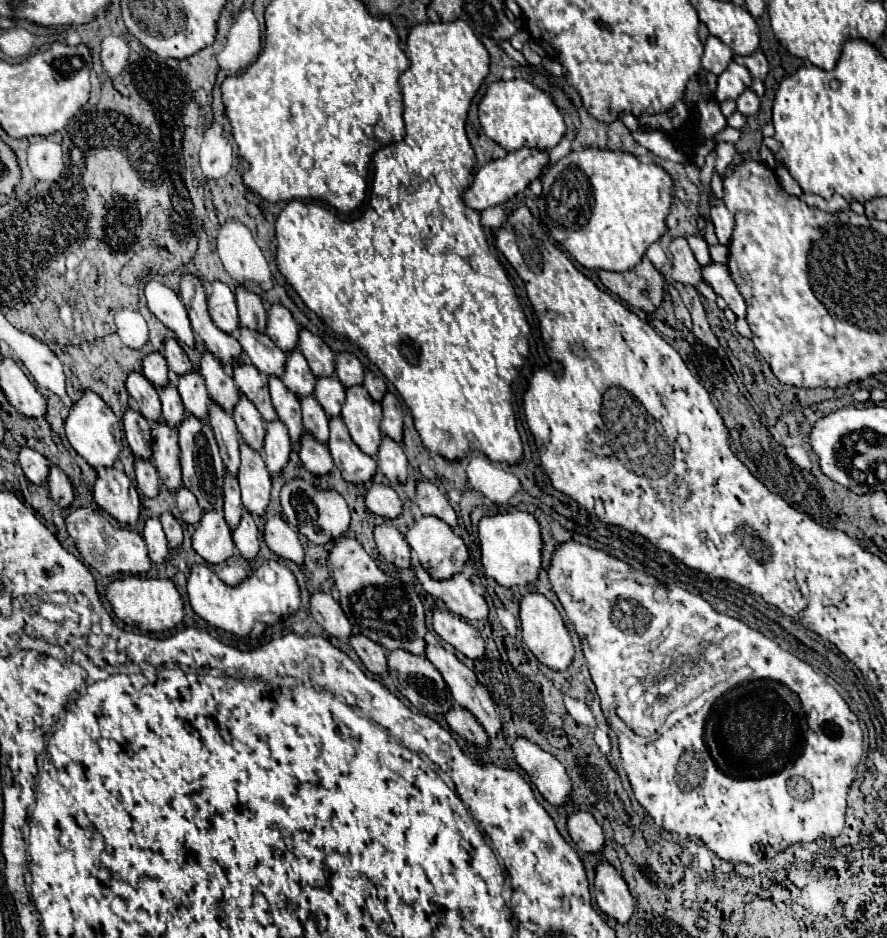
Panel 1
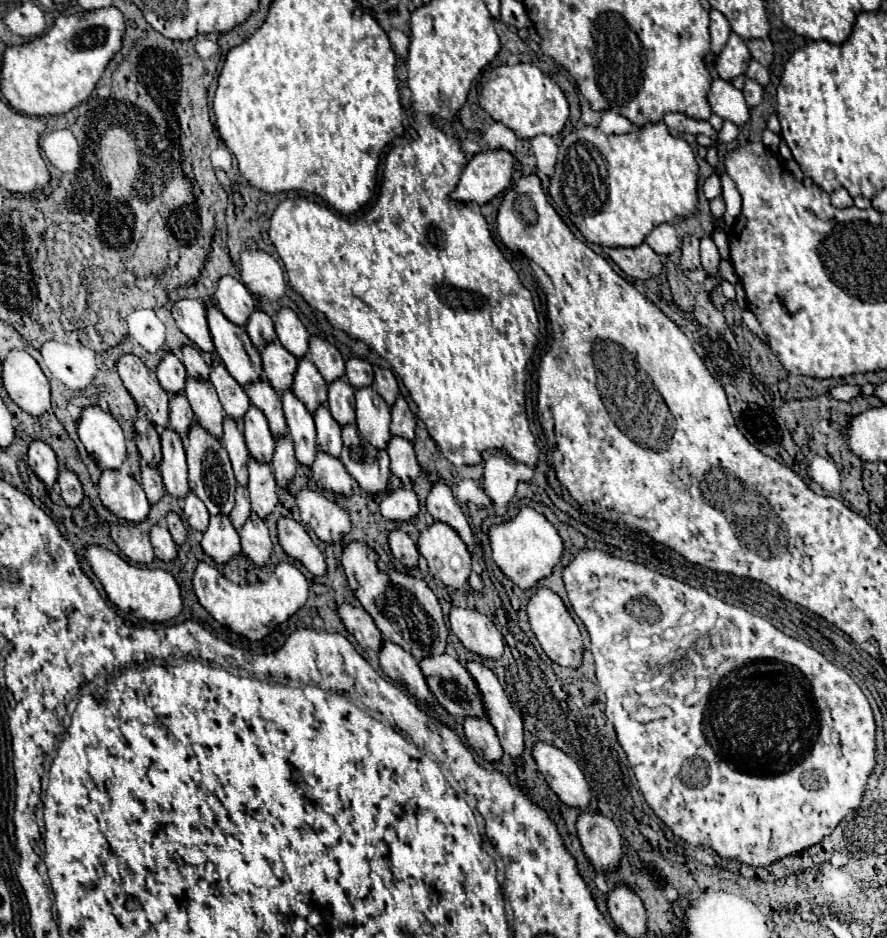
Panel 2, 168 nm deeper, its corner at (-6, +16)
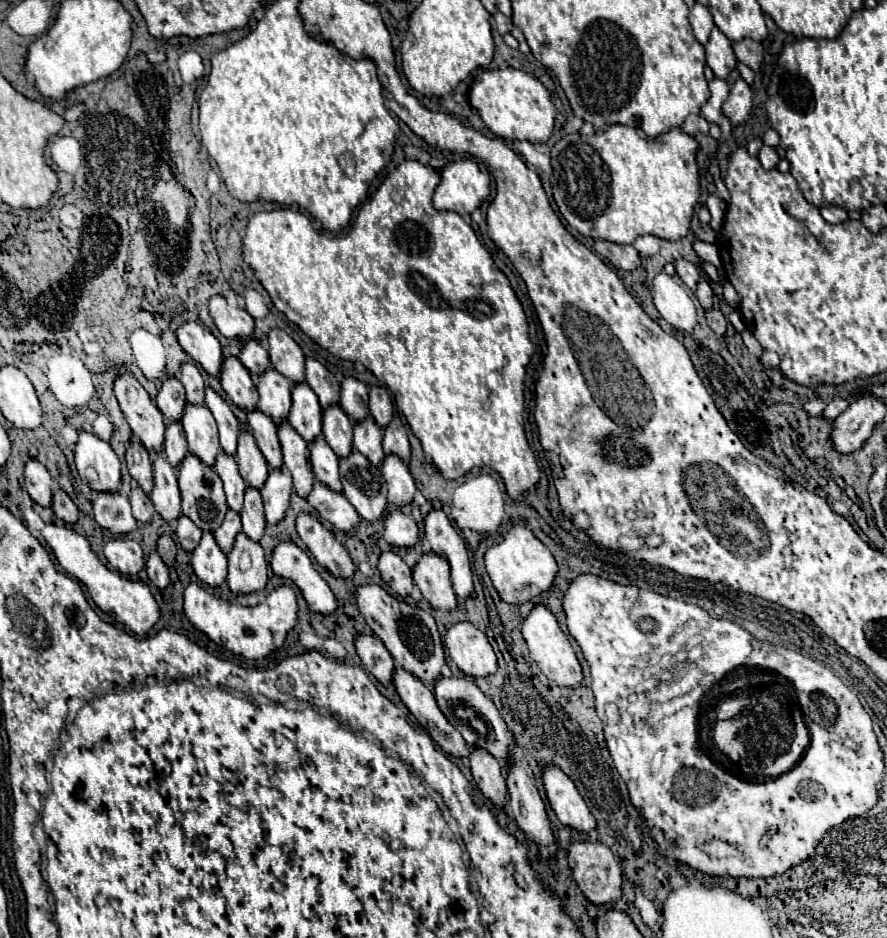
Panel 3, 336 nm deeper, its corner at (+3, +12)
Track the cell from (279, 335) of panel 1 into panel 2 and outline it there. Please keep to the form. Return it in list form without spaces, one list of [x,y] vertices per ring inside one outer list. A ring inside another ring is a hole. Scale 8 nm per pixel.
[[[281,308],[275,314],[275,332],[279,342],[295,356],[303,358],[309,350],[309,332],[291,308]]]

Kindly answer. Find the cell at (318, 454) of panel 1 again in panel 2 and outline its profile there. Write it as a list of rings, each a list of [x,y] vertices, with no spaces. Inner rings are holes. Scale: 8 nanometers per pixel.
[[[317,448],[315,462],[311,464],[311,472],[313,472],[313,478],[319,488],[325,488],[325,490],[331,490],[337,494],[351,492],[353,478],[345,470],[343,462],[335,456],[327,456],[327,452],[323,452],[321,448]]]

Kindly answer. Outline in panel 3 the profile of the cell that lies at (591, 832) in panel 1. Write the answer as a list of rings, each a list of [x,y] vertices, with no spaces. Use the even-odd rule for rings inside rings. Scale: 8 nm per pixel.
[[[574,842],[568,860],[578,888],[592,904],[602,906],[622,896],[622,870],[608,846]]]

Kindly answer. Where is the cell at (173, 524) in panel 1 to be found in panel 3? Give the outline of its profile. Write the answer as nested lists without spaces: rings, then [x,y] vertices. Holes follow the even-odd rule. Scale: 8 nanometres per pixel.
[[[160,536],[158,540],[158,556],[164,560],[166,566],[172,566],[174,564],[174,558],[176,558],[176,544],[170,536]]]

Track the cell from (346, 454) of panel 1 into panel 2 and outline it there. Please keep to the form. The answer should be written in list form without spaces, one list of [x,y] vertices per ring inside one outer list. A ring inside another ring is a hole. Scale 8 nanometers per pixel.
[[[345,424],[341,428],[343,452],[341,462],[347,472],[357,480],[357,484],[369,492],[379,494],[385,490],[389,480],[389,456],[385,450],[375,450],[367,440],[359,436],[355,424]]]

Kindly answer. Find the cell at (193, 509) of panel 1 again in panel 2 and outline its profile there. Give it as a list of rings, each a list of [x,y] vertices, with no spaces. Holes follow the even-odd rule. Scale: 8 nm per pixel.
[[[189,492],[183,498],[183,514],[185,514],[185,520],[189,522],[191,528],[205,532],[205,528],[209,524],[209,512],[207,512],[205,504],[193,492]]]

